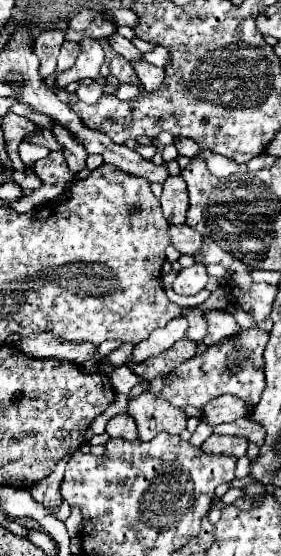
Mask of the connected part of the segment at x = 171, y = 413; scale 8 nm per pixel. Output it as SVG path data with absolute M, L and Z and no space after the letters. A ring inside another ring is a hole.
M142 393L134 397L128 405L128 415L136 421L142 441L150 441L164 429L172 435L180 435L186 427L184 409L174 407L156 393Z

